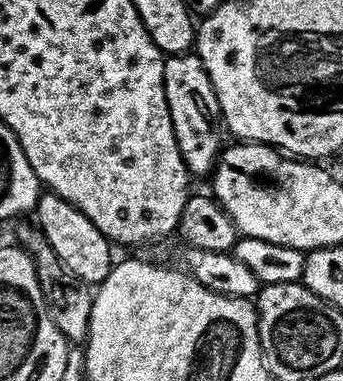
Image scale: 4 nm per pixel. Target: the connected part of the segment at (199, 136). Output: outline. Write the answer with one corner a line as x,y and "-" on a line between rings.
196,53
171,54
166,57
163,64
163,88
185,169
193,176
208,175
223,149
223,141
221,142
215,88
211,88
211,80

